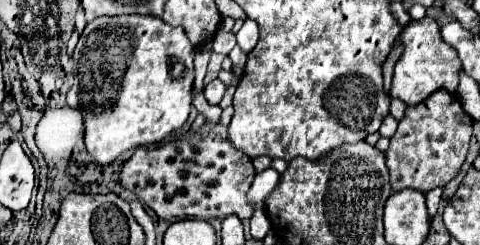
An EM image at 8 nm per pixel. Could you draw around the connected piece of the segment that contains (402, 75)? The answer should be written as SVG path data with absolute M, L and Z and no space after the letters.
M425 16L421 20L411 20L407 26L401 28L397 40L403 46L403 52L393 70L393 86L389 92L393 98L403 100L407 106L415 106L439 88L455 92L461 62L457 58L457 52L441 38L441 30L433 18Z

